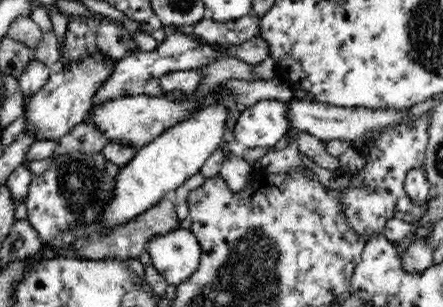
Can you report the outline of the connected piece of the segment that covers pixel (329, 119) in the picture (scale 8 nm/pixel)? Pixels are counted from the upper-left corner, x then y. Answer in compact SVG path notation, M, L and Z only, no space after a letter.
M292 97L287 101L287 116L291 127L299 129L301 132L308 132L318 140L330 142L332 140L342 140L353 144L367 131L380 129L387 125L396 125L407 115L410 109L397 111L397 109L368 109L366 107L338 107L332 104L320 102L316 99L308 100Z

